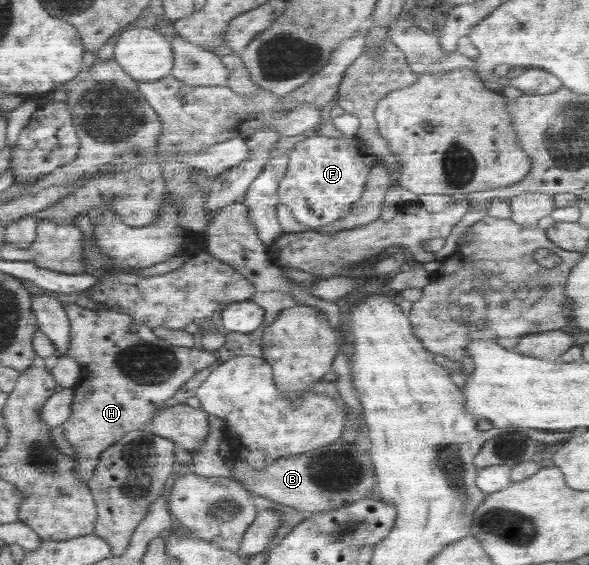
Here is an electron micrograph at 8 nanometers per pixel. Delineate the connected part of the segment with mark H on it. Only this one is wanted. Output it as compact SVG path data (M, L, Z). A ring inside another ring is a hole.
M76 304L64 305L70 322L69 347L65 356L71 357L81 367L71 413L61 425L65 439L71 443L76 454L71 457L78 463L76 474L86 484L94 474L101 452L120 441L127 433L147 428L154 413L163 408L164 401L173 397L177 390L191 379L191 376L215 364L213 352L198 348L176 346L157 337L152 329L137 325L125 313L107 309L89 310Z

